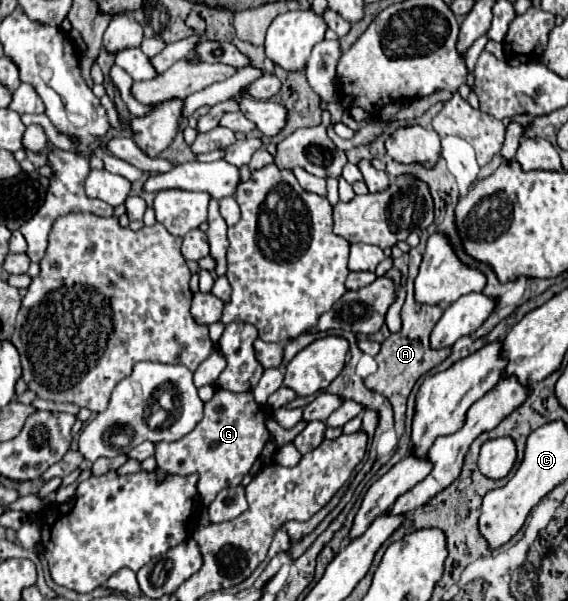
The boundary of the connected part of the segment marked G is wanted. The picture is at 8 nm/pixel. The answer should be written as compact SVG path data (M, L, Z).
M218 390L214 398L204 404L204 418L194 428L194 432L176 442L156 444L156 462L160 470L170 474L188 476L198 472L198 494L200 500L208 506L220 490L242 482L244 474L258 460L268 438L270 432L266 428L266 416L262 414L262 406L254 402L250 394L246 396Z

